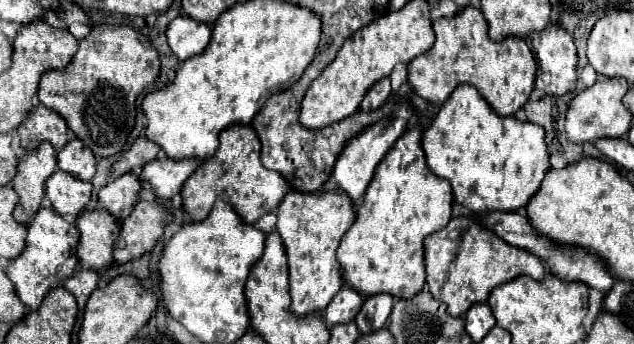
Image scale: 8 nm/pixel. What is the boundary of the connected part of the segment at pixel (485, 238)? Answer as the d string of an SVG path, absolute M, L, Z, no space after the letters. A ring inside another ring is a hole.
M454 217L442 231L432 233L426 241L426 283L430 293L446 303L452 317L462 317L472 305L484 303L490 291L518 275L544 279L544 265L532 253L512 247L496 233L472 217Z

